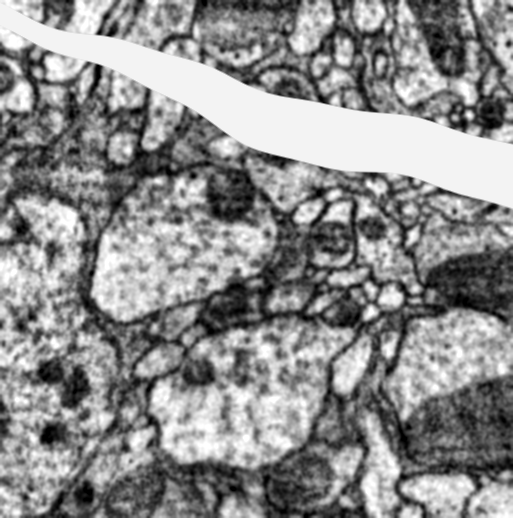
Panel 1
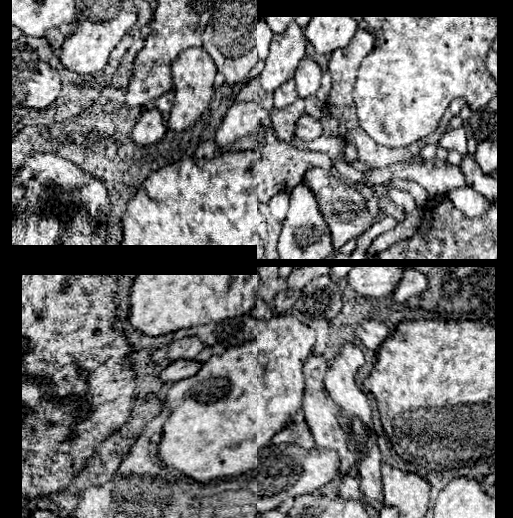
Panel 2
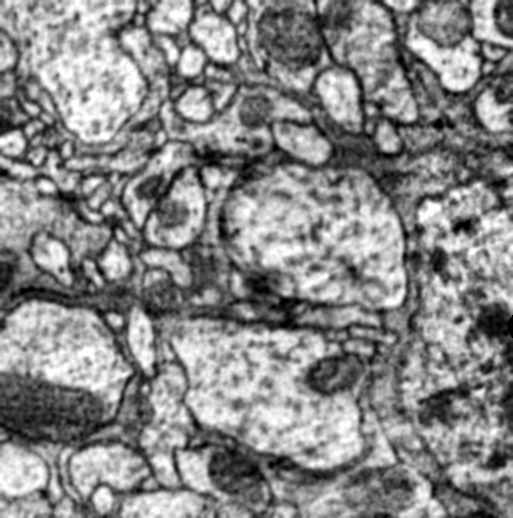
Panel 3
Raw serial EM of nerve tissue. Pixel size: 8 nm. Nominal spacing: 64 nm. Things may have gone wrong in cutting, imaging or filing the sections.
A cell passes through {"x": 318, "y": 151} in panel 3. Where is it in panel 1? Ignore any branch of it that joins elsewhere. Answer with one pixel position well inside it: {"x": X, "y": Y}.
{"x": 232, "y": 147}

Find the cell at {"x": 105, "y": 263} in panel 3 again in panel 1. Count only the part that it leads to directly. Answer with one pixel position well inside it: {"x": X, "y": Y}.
{"x": 392, "y": 298}

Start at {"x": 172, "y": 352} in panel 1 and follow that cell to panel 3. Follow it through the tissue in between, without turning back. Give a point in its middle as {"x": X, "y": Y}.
{"x": 364, "y": 349}

